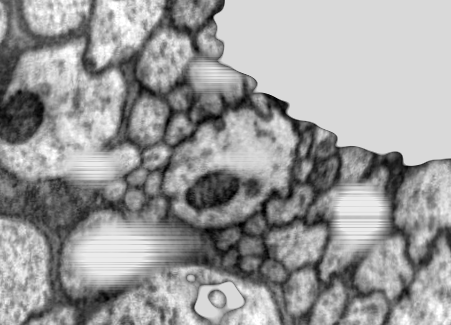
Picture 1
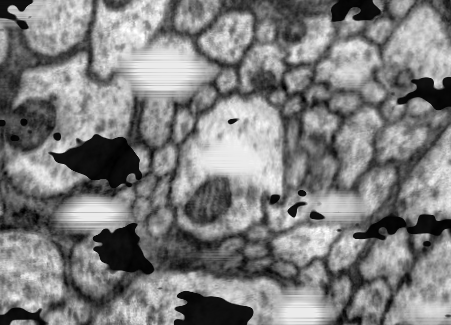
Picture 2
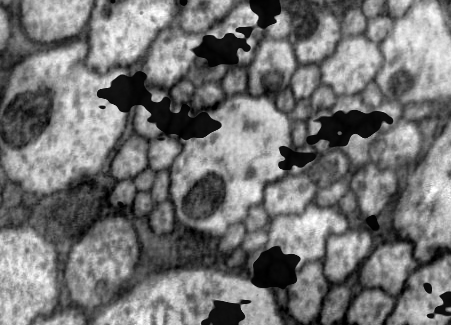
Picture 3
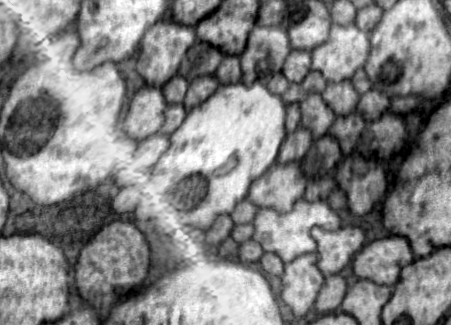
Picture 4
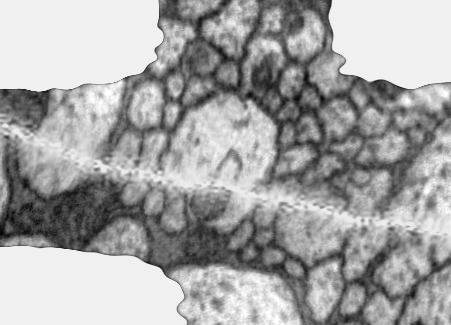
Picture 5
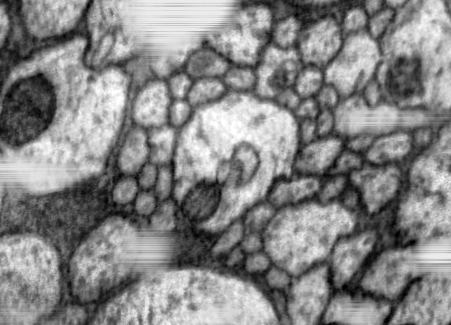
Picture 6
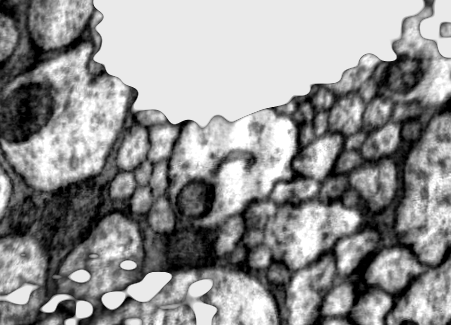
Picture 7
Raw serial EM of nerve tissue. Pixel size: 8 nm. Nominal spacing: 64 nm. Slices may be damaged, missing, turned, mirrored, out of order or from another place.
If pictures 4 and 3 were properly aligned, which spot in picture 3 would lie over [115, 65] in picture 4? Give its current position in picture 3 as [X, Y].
[125, 68]

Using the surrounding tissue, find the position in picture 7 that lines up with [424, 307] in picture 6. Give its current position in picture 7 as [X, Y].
[427, 301]

